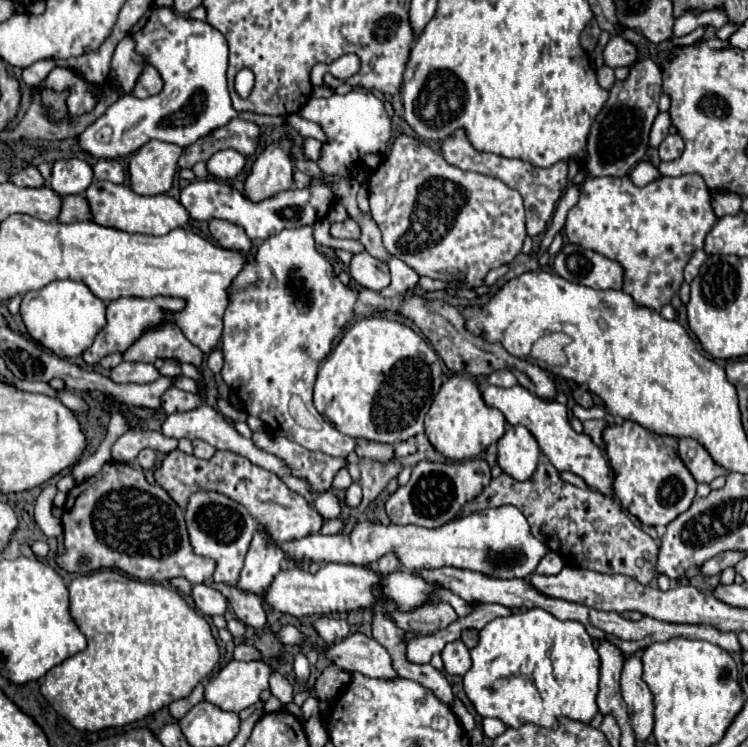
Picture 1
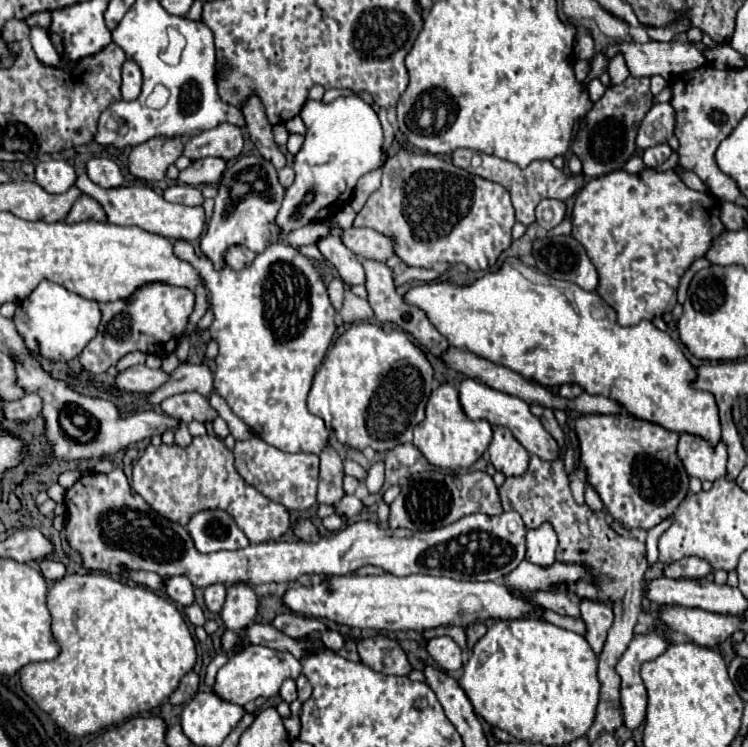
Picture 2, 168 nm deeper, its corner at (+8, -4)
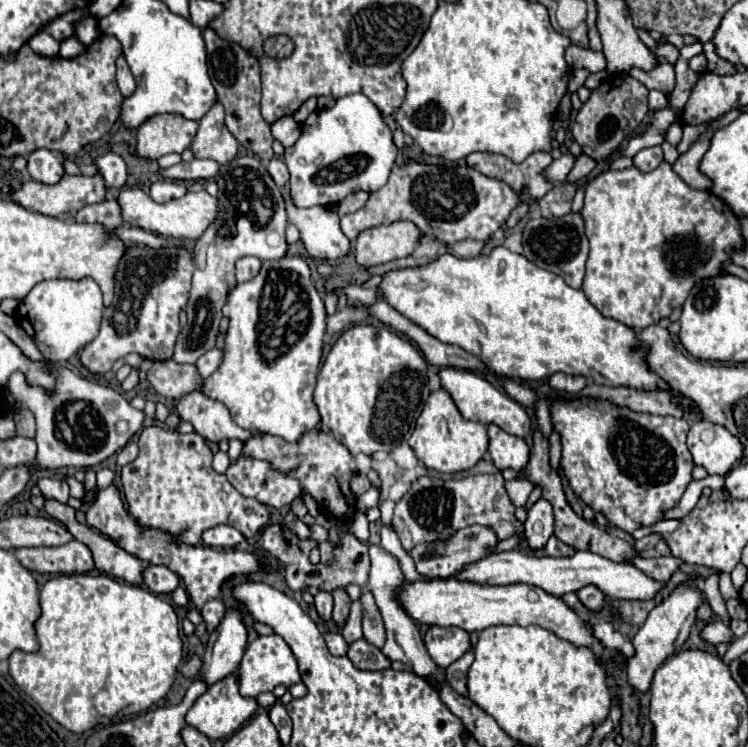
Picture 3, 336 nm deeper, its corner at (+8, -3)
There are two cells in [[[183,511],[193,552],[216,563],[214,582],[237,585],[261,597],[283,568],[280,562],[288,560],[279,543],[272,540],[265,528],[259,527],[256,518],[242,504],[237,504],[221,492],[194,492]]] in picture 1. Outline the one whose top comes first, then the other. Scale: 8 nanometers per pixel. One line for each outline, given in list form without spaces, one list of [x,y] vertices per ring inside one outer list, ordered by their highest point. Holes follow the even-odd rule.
[[[216,491],[194,492],[183,511],[193,552],[216,563],[214,582],[237,585],[255,529],[259,527],[256,518],[242,504]]]
[[[258,527],[244,559],[238,588],[261,597],[283,568],[283,564],[280,564],[282,560],[288,560],[287,554],[279,543],[272,540],[265,528]]]

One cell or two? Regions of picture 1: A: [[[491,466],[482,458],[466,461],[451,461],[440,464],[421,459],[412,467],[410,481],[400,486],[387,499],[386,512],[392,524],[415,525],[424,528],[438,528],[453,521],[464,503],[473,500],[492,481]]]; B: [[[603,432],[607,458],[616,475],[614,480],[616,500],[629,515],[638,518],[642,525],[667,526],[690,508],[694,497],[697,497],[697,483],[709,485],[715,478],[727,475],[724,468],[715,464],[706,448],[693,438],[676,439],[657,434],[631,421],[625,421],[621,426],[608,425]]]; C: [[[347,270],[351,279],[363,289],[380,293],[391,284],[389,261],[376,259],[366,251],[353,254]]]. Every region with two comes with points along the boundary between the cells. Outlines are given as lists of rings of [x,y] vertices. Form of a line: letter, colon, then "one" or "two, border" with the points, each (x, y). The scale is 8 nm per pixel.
A: one
B: two, border (678, 439), (676, 448), (678, 456), (697, 482)
C: one

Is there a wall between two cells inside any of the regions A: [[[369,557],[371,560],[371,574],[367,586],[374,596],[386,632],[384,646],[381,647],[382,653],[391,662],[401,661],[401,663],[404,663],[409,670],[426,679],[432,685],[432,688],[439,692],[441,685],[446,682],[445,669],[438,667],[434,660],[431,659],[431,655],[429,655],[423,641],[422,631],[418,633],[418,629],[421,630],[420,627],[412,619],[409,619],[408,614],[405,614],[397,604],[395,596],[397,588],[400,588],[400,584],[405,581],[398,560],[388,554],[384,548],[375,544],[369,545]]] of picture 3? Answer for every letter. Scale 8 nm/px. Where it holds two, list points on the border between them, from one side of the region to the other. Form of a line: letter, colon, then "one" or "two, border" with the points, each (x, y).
A: one

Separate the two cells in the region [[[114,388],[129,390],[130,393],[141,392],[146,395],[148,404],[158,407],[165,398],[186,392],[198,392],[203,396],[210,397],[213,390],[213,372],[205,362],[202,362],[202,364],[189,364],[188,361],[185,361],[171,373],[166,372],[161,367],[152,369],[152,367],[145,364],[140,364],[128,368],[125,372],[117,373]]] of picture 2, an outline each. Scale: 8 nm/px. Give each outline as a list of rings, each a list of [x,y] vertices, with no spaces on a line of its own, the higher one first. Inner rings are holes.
[[[205,362],[202,364],[182,363],[174,372],[170,373],[169,380],[161,388],[146,396],[148,404],[158,405],[169,396],[186,392],[198,392],[210,397],[213,390],[213,372]]]
[[[145,364],[132,366],[125,372],[117,373],[115,377],[115,387],[129,390],[131,393],[143,393],[149,395],[161,388],[169,380],[170,373],[158,367],[152,369]]]

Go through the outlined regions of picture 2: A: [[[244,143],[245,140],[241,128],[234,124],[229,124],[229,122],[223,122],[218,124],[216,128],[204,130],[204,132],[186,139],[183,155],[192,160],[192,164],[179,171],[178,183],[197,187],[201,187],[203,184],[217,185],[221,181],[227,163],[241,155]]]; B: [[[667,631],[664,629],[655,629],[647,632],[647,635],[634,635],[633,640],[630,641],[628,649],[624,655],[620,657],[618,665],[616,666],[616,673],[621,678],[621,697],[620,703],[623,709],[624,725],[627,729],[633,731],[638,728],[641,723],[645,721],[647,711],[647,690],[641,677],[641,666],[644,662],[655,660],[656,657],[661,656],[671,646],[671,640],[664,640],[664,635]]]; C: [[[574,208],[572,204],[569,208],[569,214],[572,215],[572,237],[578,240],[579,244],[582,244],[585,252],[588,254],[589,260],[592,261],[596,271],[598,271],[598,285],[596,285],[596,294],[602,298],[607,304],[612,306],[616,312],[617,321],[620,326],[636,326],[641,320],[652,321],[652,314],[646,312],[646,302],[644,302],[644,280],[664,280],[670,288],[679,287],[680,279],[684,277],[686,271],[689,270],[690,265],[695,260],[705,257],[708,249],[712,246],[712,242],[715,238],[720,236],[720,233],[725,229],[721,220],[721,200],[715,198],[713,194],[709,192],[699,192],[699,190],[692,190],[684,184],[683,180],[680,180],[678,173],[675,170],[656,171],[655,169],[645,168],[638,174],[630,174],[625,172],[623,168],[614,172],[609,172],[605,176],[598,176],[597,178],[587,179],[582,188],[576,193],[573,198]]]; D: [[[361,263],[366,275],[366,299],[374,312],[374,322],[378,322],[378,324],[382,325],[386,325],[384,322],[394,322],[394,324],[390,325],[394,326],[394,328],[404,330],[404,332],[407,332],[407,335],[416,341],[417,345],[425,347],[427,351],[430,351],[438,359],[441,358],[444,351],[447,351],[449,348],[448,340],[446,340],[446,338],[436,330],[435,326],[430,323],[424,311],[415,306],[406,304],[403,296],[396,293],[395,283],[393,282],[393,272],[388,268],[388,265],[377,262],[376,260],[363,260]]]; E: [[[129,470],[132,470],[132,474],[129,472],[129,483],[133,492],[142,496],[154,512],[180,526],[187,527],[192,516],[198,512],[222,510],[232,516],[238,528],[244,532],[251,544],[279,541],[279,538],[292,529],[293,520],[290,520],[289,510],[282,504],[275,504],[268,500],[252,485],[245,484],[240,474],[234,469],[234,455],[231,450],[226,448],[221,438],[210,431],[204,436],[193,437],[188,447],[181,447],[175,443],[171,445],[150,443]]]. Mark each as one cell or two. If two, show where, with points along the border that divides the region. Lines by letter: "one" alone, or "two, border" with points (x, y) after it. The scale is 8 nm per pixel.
A: two, border (192, 161), (206, 156), (214, 156), (221, 157), (227, 162)
B: one
C: one
D: one
E: one

